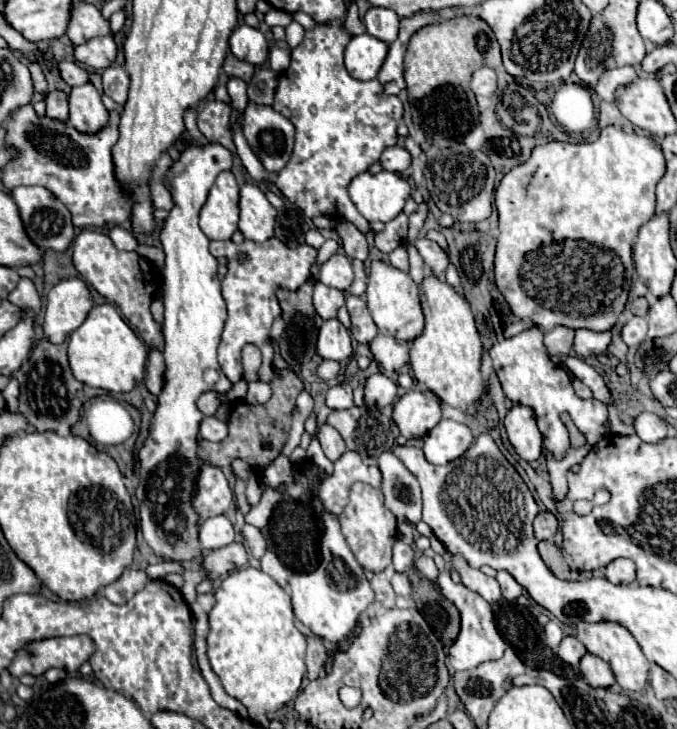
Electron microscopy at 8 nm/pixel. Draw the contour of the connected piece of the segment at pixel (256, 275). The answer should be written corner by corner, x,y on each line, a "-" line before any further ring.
271,237
265,243
255,243
255,241
243,241
241,245
233,241
211,241
211,251
215,257
225,255
227,259
235,259
237,253
245,253
247,261
239,263
229,263
229,271
221,281
223,287
223,299
227,303
227,323
225,331
221,335
219,343
219,365
223,373
237,383
243,377
243,367
241,367
241,349
247,343
253,343
261,349
263,353
263,365
259,369
259,379
261,381
271,381
273,377
273,347
269,339
269,329
277,317
281,317
281,307
275,299
275,289
283,285
285,289
297,289
301,287
307,277
309,277
309,267
317,257
317,251
309,245
299,245
297,249
289,249
283,245
279,239

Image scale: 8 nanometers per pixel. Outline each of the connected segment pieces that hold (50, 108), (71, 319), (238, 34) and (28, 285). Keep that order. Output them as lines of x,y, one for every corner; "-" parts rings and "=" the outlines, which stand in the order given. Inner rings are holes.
51,91
45,99
47,103
47,115
53,119
67,121
69,117
69,107
67,107
67,95
63,91
=
81,277
59,281
47,295
43,331
51,343
63,343
75,331
93,307
91,291
=
245,23
233,29
229,37
229,47
237,59
249,61
251,65
257,65
257,67
265,65
269,55
269,45
265,35
259,29
249,27
=
21,279
19,285
9,293
7,297
13,305
17,307
31,307
37,311
37,317
35,317
35,325
41,325
41,299
39,299
39,293
33,285
31,279

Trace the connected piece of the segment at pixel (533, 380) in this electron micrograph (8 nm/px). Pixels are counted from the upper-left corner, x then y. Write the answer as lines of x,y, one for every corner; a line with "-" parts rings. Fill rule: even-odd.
527,329
521,331
509,339
497,342
489,351
493,362
493,369
501,381
503,393
507,399
511,399
517,405
527,405
535,411
539,431
543,435
543,447
551,451
555,457
563,457
563,453
569,449
569,433
567,427
561,421
561,413
569,413
573,423
579,427
579,431
585,433
587,441
595,445
603,435
607,435
605,421
607,421
607,407
605,403
597,399
583,401
575,395
571,377
565,369
555,365
543,345
543,331
539,329

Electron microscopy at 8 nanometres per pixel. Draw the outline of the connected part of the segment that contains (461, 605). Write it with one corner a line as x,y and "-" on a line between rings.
449,571
439,573
437,579
441,593
455,603
455,607
461,613
461,633
457,637
457,641
451,645
449,649
449,661
453,665
455,671
465,671
465,669
475,669
477,665
481,665
483,661
491,661
491,659
501,659
503,651
507,649
507,643
501,639
497,627
495,627
495,619
493,619
493,609
491,605
477,593
473,593
471,589
467,589
463,583
455,583
449,575

